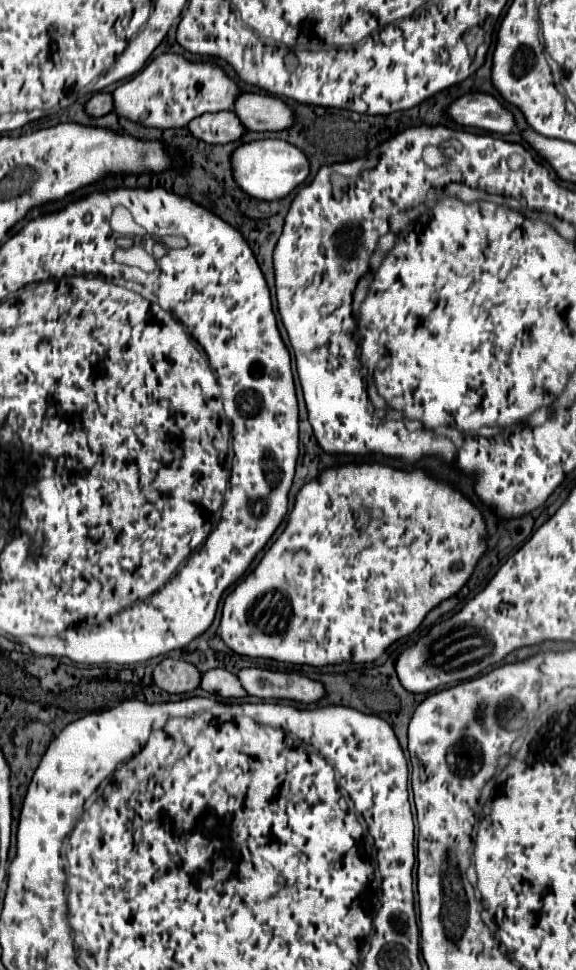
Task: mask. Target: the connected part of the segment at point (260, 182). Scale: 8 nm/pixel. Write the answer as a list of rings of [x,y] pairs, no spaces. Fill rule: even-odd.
[[[255,140],[241,144],[231,152],[231,174],[237,186],[259,200],[279,200],[295,190],[309,176],[305,154],[285,140]]]

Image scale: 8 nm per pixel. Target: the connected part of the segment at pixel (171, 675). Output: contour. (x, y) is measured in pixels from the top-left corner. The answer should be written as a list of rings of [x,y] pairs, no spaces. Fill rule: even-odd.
[[[165,658],[161,660],[155,670],[153,670],[153,682],[161,690],[169,694],[181,694],[181,692],[191,692],[193,688],[199,686],[201,672],[183,660],[173,660]]]

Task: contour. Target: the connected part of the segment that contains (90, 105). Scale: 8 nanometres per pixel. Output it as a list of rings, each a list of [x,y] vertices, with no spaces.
[[[95,94],[91,100],[85,102],[85,114],[91,118],[99,118],[105,116],[113,110],[113,98],[111,94]]]

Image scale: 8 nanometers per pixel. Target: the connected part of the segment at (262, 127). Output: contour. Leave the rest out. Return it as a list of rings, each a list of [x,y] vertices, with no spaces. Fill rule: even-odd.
[[[239,94],[233,104],[233,112],[241,118],[245,130],[267,132],[267,130],[285,130],[293,124],[291,108],[277,96],[265,94]]]

